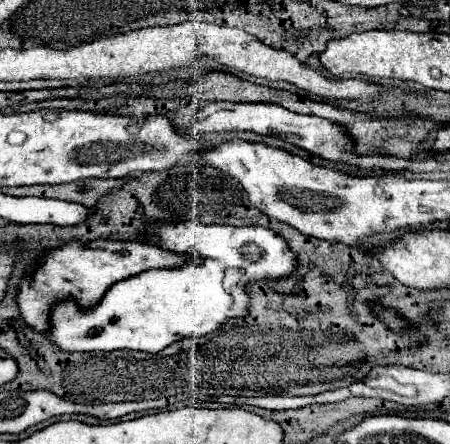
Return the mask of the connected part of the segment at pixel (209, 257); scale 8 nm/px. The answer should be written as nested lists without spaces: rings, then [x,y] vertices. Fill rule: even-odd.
[[[177,223],[177,227],[165,227],[159,225],[151,231],[151,235],[157,241],[157,245],[187,253],[191,257],[199,257],[201,261],[189,259],[183,269],[151,269],[141,275],[123,279],[115,283],[101,303],[97,303],[91,309],[79,309],[73,301],[57,303],[55,311],[51,311],[51,331],[49,339],[63,351],[115,351],[115,349],[133,349],[133,351],[145,351],[145,353],[159,353],[161,349],[169,347],[175,341],[181,341],[185,337],[205,337],[207,333],[217,331],[227,323],[227,319],[233,317],[247,317],[249,313],[249,293],[237,291],[235,295],[229,295],[223,287],[223,275],[227,267],[243,267],[247,271],[245,275],[245,287],[255,281],[279,281],[285,277],[291,277],[293,271],[297,271],[297,253],[289,251],[289,243],[275,231],[267,227],[229,227],[229,225],[203,225],[203,223]]]

